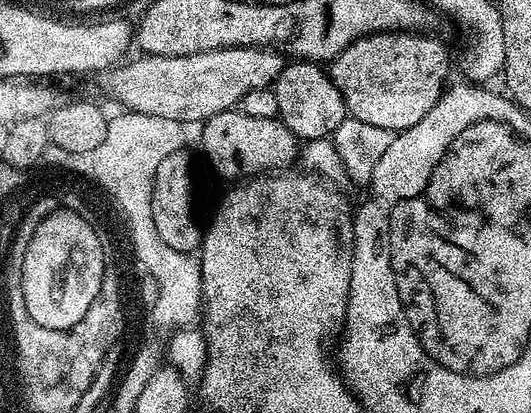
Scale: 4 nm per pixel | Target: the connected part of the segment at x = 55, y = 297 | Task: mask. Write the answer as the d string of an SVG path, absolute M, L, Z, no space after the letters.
M56 209L51 214L45 216L35 230L32 232L32 238L28 243L28 248L25 251L24 268L22 269L22 289L25 293L26 309L29 311L30 317L38 325L46 325L46 329L70 329L70 325L80 323L82 316L85 315L86 309L90 309L90 301L94 301L94 297L98 297L98 289L102 285L104 269L104 257L102 255L102 247L99 245L98 236L87 224L86 220L82 217L75 215L67 209Z

